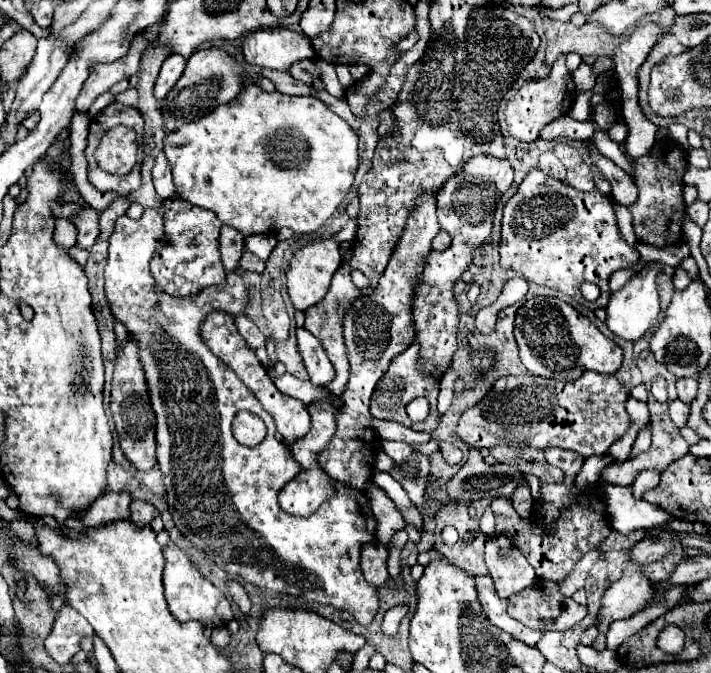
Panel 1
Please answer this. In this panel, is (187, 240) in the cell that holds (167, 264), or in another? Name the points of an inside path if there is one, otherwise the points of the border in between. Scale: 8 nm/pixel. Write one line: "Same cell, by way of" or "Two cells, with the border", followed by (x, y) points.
Same cell, by way of (179, 248)

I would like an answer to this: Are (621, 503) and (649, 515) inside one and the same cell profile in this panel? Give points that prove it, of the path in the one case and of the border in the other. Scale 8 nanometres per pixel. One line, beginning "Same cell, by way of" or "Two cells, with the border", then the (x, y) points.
Same cell, by way of (632, 515)

